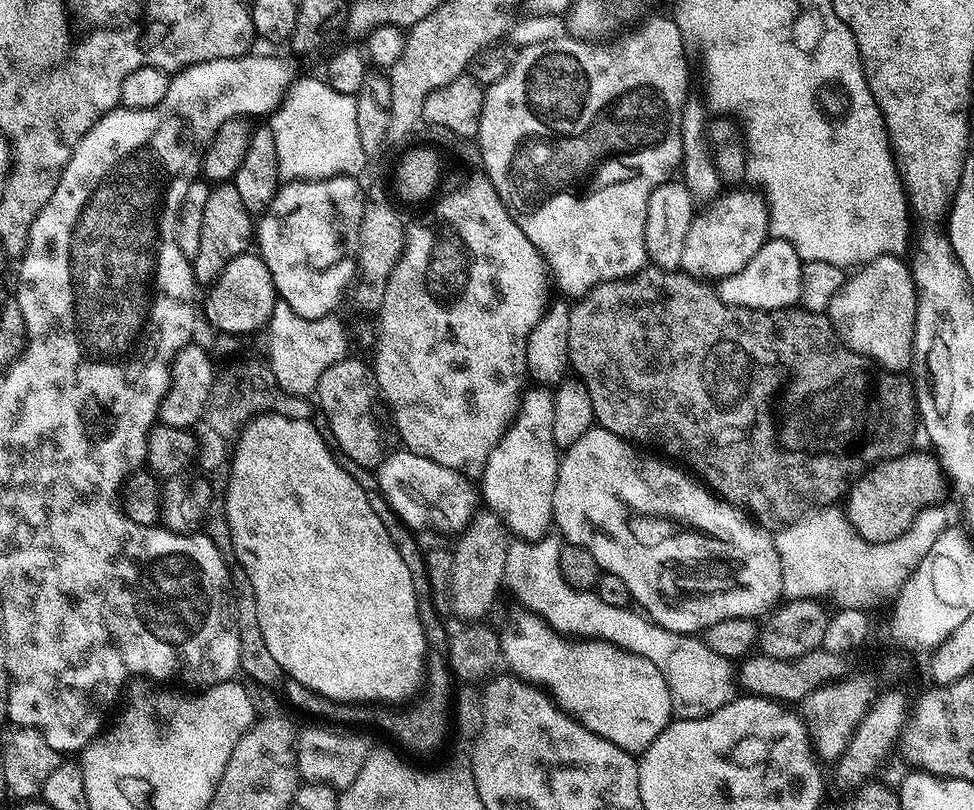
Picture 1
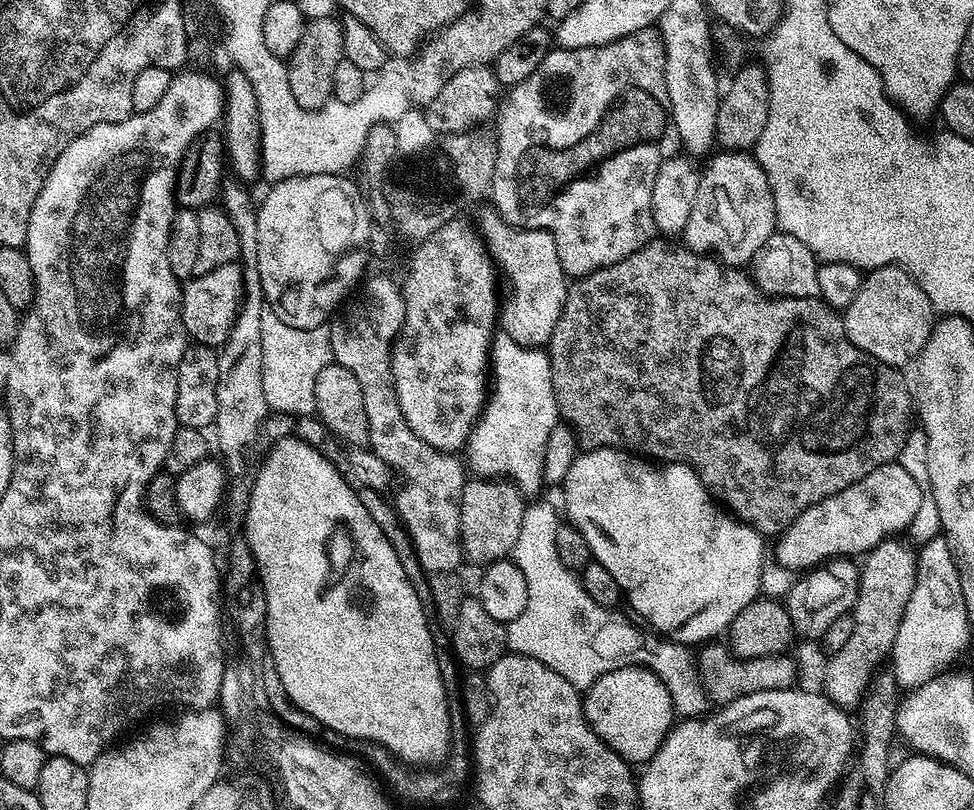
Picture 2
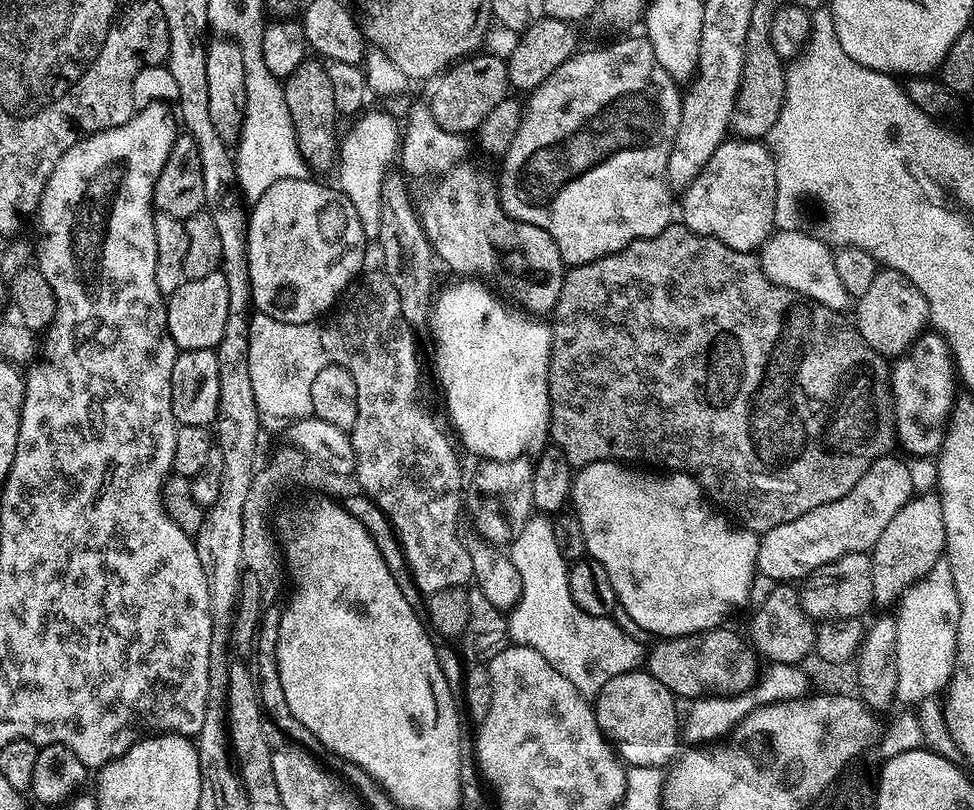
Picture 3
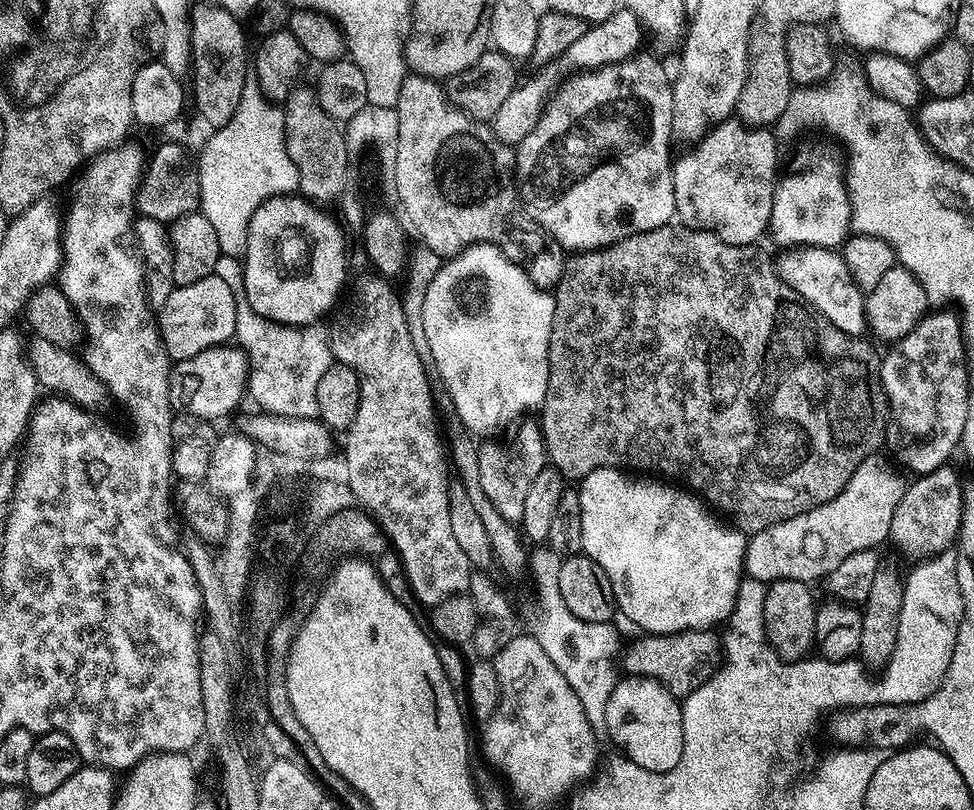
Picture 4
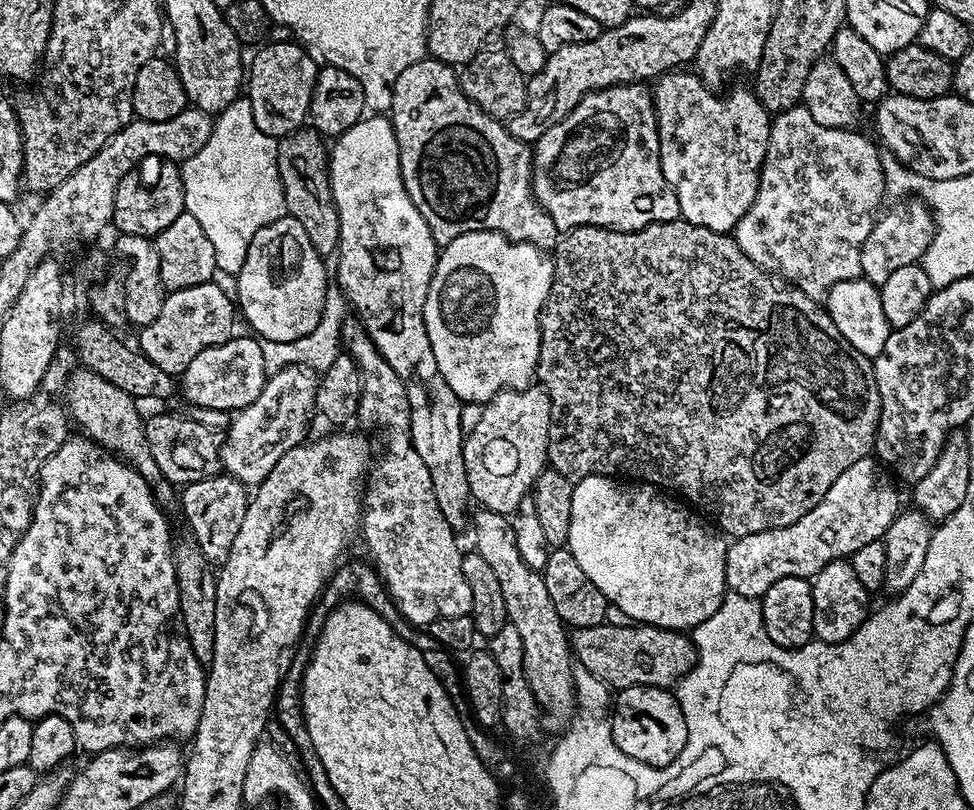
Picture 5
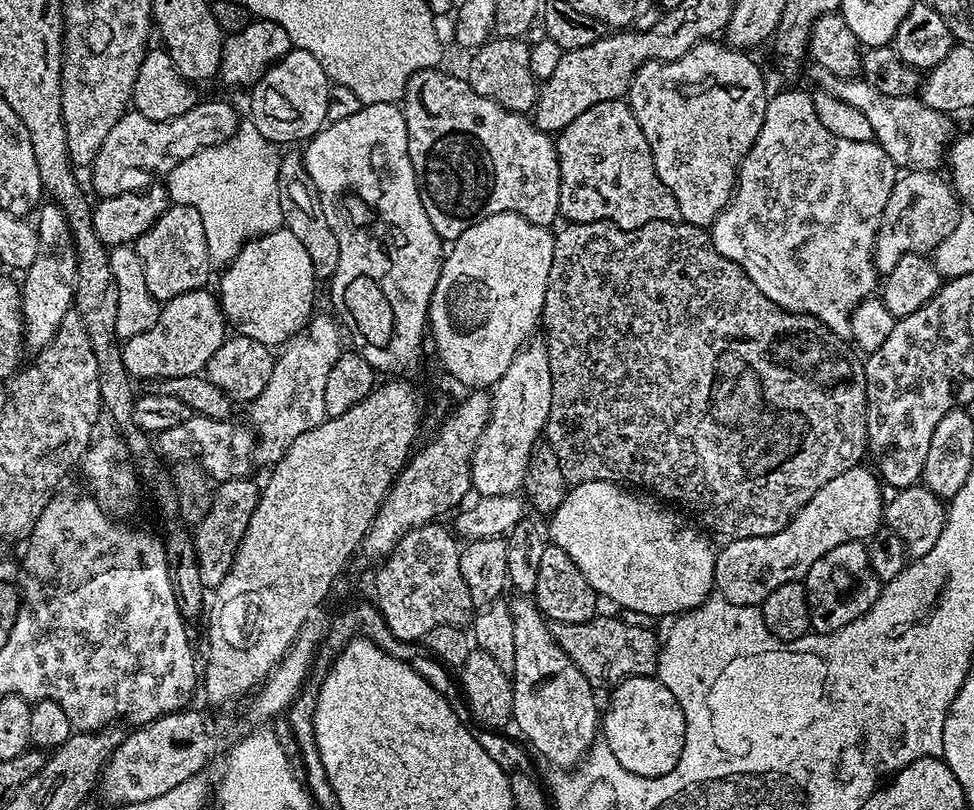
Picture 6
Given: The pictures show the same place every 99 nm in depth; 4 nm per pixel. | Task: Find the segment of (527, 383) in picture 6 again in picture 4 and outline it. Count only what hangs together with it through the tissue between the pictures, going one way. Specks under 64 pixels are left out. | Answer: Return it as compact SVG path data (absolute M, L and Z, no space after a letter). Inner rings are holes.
M535 419L528 420L512 436L509 444L479 445L478 452L479 477L482 478L482 490L486 490L486 498L494 502L498 514L502 518L518 522L522 518L522 509L526 502L526 494L530 491L530 482L538 478L538 474L546 466L544 450L544 434L540 431Z

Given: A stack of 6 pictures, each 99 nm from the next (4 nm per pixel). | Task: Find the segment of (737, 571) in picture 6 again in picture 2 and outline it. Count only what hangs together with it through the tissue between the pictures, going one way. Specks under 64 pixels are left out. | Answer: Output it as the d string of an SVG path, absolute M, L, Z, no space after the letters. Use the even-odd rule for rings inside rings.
M900 462L870 470L866 478L807 508L790 527L779 533L775 541L775 563L784 570L811 570L833 558L856 558L871 552L882 541L903 533L900 532L903 528L904 531L911 529L914 514L918 514L918 506L922 506L926 494L922 484L921 488Z

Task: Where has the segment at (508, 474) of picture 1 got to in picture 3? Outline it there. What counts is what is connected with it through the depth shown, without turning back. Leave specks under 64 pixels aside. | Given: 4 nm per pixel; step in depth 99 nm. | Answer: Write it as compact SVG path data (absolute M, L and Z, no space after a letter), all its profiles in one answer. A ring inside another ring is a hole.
M460 278L457 284L449 288L442 287L431 306L430 333L436 339L436 364L440 367L440 384L444 387L444 404L448 407L448 416L460 435L460 440L473 452L480 456L481 461L486 460L513 460L528 453L536 454L549 443L548 423L550 422L550 390L548 389L548 367L552 353L552 329L543 319L533 318L529 313L519 307L511 306L488 284L483 284L480 278Z

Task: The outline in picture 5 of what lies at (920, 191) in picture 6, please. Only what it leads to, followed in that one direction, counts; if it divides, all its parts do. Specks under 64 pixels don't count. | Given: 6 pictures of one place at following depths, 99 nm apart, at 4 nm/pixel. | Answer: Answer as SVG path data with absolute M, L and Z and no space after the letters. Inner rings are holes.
M908 198L893 204L896 205L877 219L876 225L872 227L862 246L860 276L877 286L884 284L886 278L890 278L890 274L894 274L894 270L899 270L901 266L921 263L932 236L936 233L934 213L927 204L916 198Z

